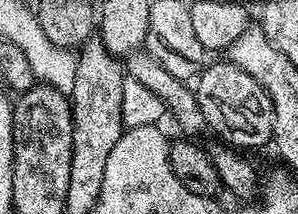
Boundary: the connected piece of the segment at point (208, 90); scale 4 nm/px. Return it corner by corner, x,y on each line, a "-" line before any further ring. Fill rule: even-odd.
229,60
222,61
213,63
211,67
208,65
193,86
206,125
212,126
222,141
236,148
263,146
266,142
268,145
275,133
275,113
265,88
261,88
249,72
237,68

